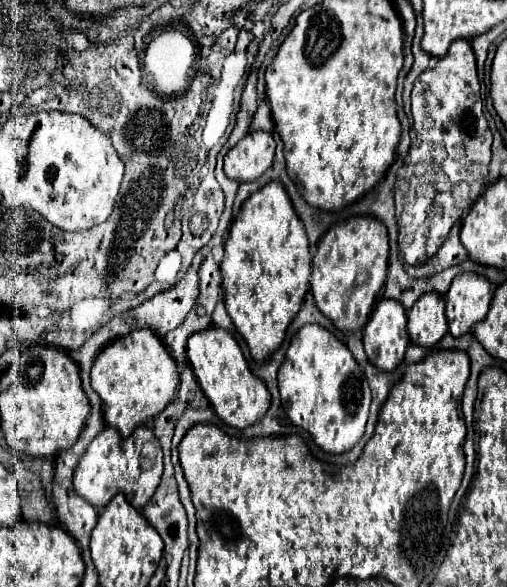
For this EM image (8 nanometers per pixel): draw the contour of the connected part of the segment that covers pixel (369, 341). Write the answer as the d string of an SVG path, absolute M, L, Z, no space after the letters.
M382 298L364 328L364 350L368 360L376 368L392 372L404 360L408 344L410 336L406 330L404 306Z

